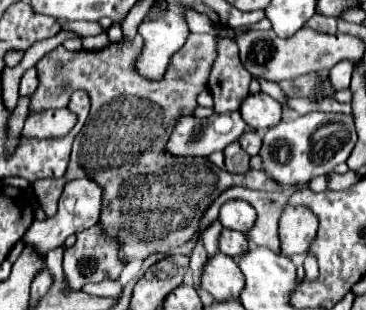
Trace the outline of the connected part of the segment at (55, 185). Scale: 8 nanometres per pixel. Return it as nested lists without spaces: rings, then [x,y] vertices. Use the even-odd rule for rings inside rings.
[[[137,34],[133,40],[122,37],[120,43],[110,43],[106,49],[90,53],[90,51],[66,51],[62,45],[44,55],[36,69],[40,75],[38,91],[30,97],[30,113],[40,113],[44,109],[66,107],[70,95],[76,89],[86,89],[92,99],[92,109],[86,125],[80,135],[74,139],[70,165],[64,177],[60,179],[40,179],[32,183],[32,191],[44,209],[44,213],[56,215],[58,199],[64,185],[72,179],[94,179],[104,185],[104,207],[100,221],[106,223],[106,229],[112,229],[122,243],[122,259],[146,259],[152,253],[168,253],[174,247],[186,243],[198,229],[198,221],[202,213],[210,207],[210,203],[228,187],[242,185],[258,191],[280,191],[282,185],[276,185],[264,171],[248,171],[244,175],[232,175],[212,167],[206,159],[196,157],[170,157],[164,155],[164,145],[170,139],[170,131],[174,123],[182,115],[192,115],[196,109],[196,97],[202,89],[206,89],[210,75],[210,67],[216,59],[216,37],[212,35],[190,35],[182,49],[178,49],[170,57],[170,65],[162,79],[150,81],[136,71],[135,60],[143,46],[142,37]]]

